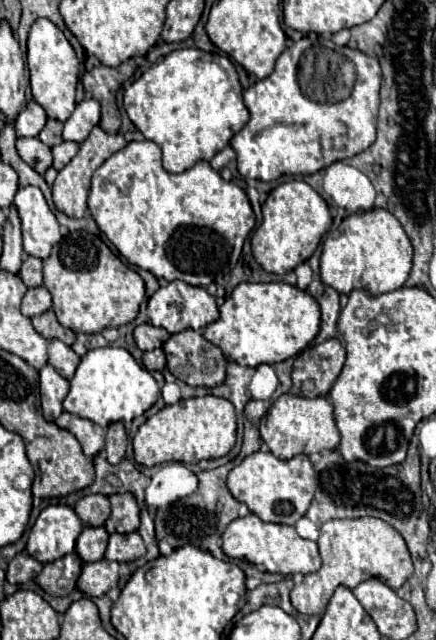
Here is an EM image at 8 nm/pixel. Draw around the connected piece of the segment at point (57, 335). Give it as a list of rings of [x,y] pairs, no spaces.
[[[47,311],[47,313],[43,313],[43,315],[33,317],[31,323],[33,323],[35,331],[37,331],[39,335],[43,335],[45,339],[59,339],[59,341],[67,343],[68,346],[73,345],[75,341],[75,333],[70,329],[61,327],[53,311]]]

